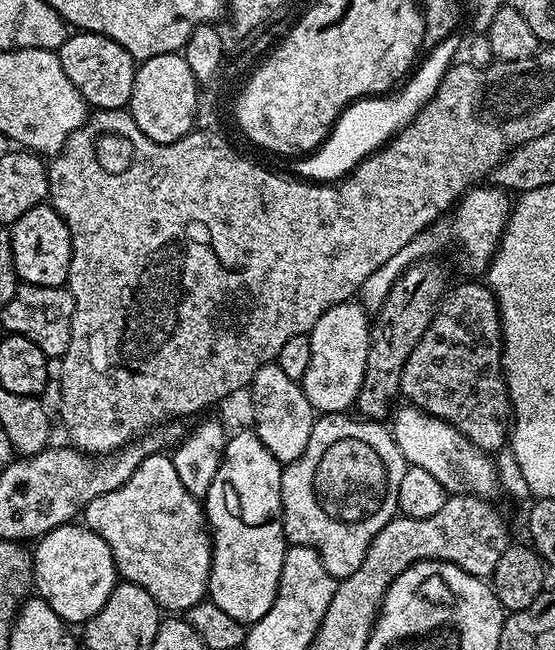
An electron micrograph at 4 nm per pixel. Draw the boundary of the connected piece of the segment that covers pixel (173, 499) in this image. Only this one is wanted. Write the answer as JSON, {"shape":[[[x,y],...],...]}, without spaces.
{"shape":[[[171,455],[147,456],[130,474],[130,478],[118,490],[95,496],[82,510],[83,523],[110,546],[110,554],[116,563],[121,581],[137,584],[154,598],[154,602],[168,614],[184,614],[208,595],[208,579],[212,565],[212,533],[204,505],[182,486]]]}

